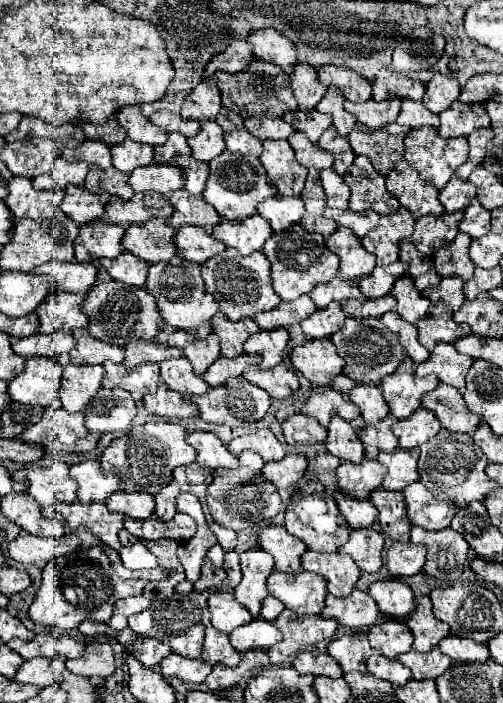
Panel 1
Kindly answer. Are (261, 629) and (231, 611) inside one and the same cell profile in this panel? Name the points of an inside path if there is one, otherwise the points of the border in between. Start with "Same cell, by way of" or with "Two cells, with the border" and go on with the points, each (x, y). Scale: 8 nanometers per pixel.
Two cells, with the border (229, 635), (236, 628), (238, 628), (238, 626), (243, 626), (244, 624), (251, 622), (253, 619)

